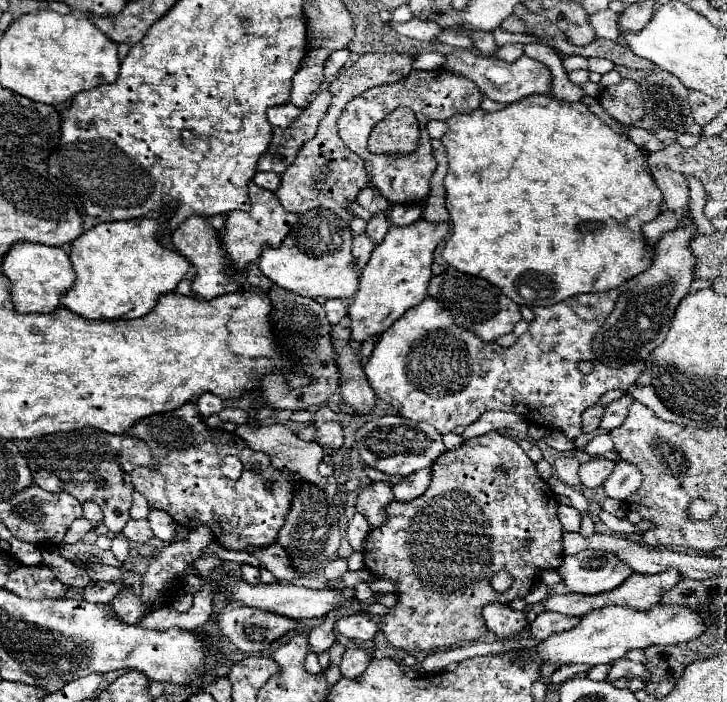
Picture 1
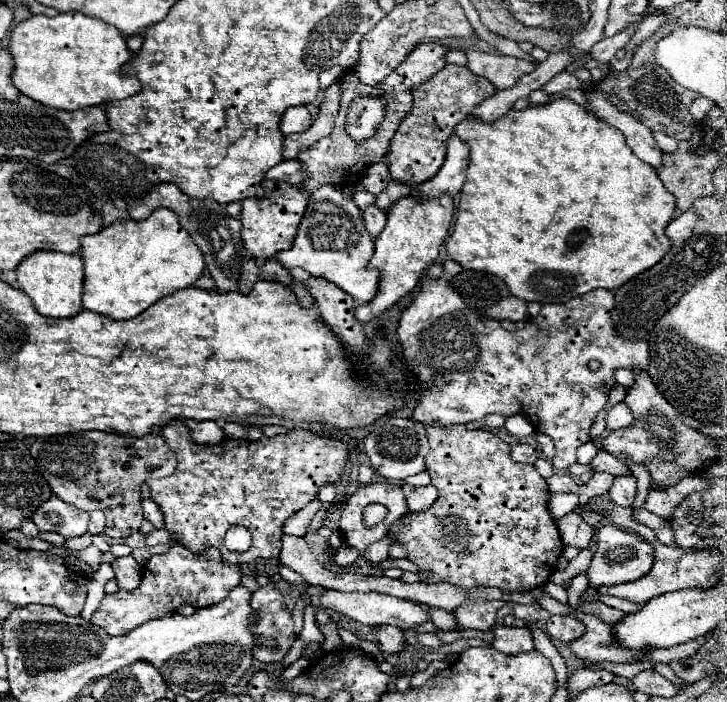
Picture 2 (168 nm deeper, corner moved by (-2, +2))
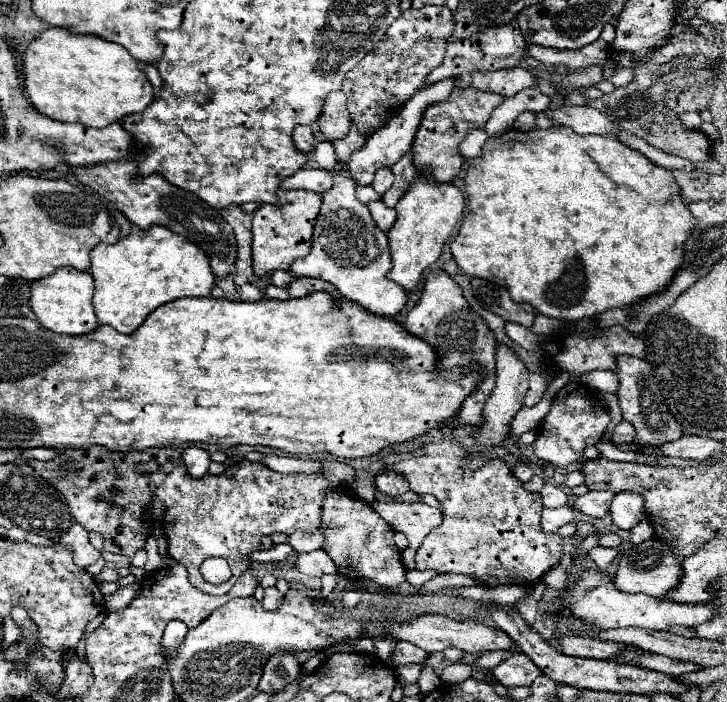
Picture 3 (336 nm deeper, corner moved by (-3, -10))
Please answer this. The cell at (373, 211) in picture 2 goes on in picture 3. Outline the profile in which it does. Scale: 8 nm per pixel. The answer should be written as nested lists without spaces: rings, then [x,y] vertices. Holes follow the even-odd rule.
[[[369,202],[367,206],[369,206],[369,212],[371,212],[375,224],[383,232],[387,232],[393,226],[393,222],[395,222],[395,216],[397,216],[395,210],[393,208],[385,208],[385,204],[381,204],[381,202]]]

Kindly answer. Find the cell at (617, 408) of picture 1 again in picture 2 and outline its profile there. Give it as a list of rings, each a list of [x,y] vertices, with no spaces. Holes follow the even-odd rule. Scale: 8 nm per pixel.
[[[624,402],[616,404],[616,406],[614,406],[614,408],[608,412],[608,416],[606,416],[608,430],[618,430],[618,428],[630,426],[630,424],[632,424],[632,420],[634,420],[632,410],[630,410],[630,408],[628,408]]]

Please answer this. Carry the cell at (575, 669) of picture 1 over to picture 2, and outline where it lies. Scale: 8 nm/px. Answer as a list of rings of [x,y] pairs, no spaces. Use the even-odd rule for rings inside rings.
[[[608,661],[598,662],[588,666],[595,670],[608,670],[613,672],[616,676],[624,676],[629,680],[632,680],[639,672],[643,670],[653,670],[653,663],[642,662],[642,663],[612,663]]]

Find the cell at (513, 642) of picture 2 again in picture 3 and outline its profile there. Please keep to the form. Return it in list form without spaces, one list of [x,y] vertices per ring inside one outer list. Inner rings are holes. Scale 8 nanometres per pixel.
[[[515,652],[511,658],[503,660],[499,666],[493,668],[493,676],[503,686],[531,686],[531,682],[541,674],[537,664],[529,660],[523,652]]]

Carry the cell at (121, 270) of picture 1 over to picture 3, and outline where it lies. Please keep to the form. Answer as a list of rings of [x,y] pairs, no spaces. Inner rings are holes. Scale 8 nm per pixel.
[[[157,224],[147,230],[135,228],[115,244],[97,244],[91,250],[89,272],[95,280],[93,308],[97,320],[113,326],[121,334],[137,330],[155,308],[171,300],[209,296],[215,280],[205,252],[189,244],[181,234]]]

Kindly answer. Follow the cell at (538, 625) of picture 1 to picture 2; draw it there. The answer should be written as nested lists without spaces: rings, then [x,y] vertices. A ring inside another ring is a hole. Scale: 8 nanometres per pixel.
[[[552,616],[546,622],[546,634],[556,638],[556,640],[562,640],[566,644],[574,642],[584,632],[586,632],[586,626],[580,620],[572,618],[572,616]]]

